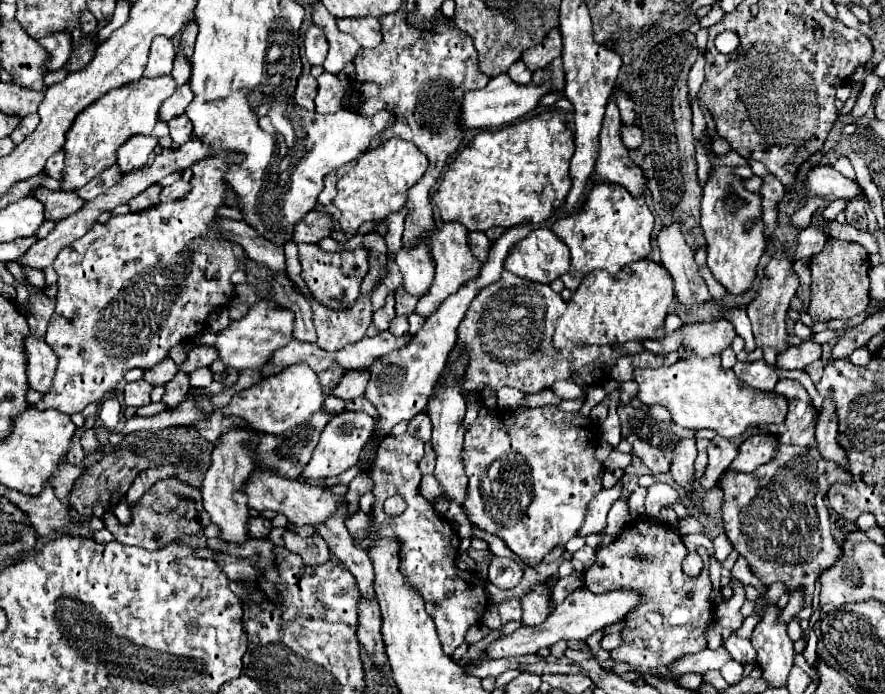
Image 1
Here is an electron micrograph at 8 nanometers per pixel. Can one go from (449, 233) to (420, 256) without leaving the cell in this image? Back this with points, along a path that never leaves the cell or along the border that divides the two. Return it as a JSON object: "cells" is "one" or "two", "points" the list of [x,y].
{"cells":"two","points":[[421,297],[424,294],[428,293],[428,290],[430,290],[430,288],[432,287],[432,282],[435,276],[435,264],[427,241]]}

